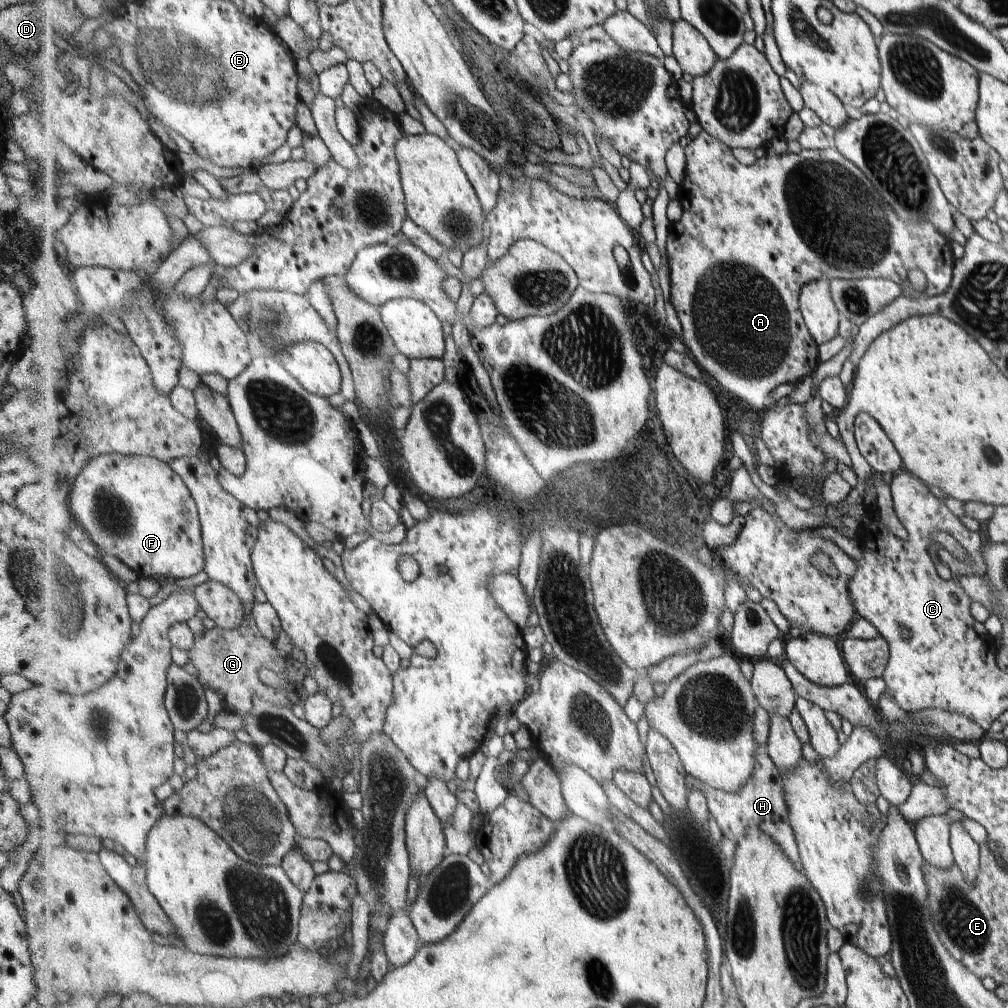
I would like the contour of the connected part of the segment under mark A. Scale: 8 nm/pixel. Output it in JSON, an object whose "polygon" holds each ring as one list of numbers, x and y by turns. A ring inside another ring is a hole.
{"polygon":[[703,130,693,137,685,147,687,172,683,182,678,185,677,199,683,208,683,216,670,227,668,236,668,256,670,257,671,304,682,325,683,342,691,354,708,374,713,376,725,390,733,396,750,404,752,408,764,412,771,405,773,390,784,382,797,384,802,378,813,375,821,364,819,361,819,344,810,333,800,308,802,288,815,279,862,279,865,277,883,277,895,284,907,284,907,272,920,270,925,276,925,293,938,295,950,286,953,276,954,261,950,241,940,233,928,220,919,219,917,223,902,221,897,213,887,206,887,202,874,184,861,172,861,169,833,144,828,149,802,149,800,153,784,155,766,154,756,159,750,166,741,164,731,147,720,138,711,136]]}

